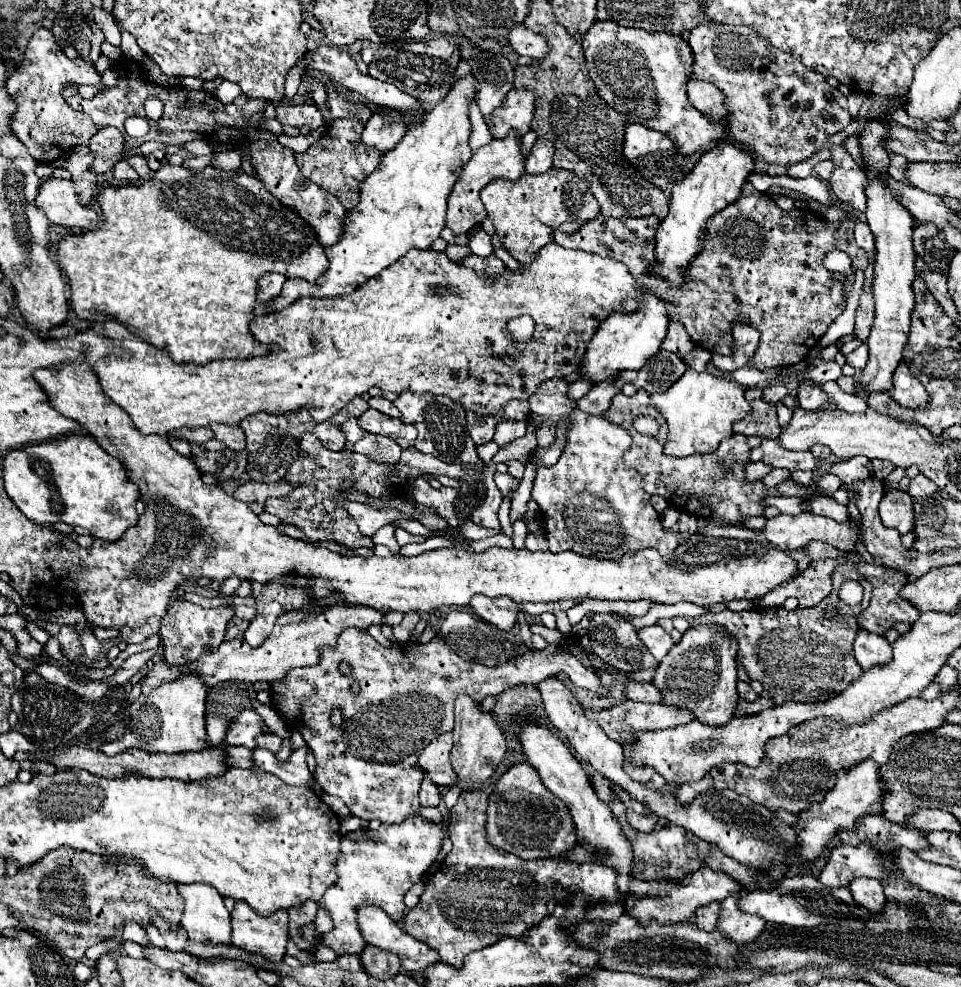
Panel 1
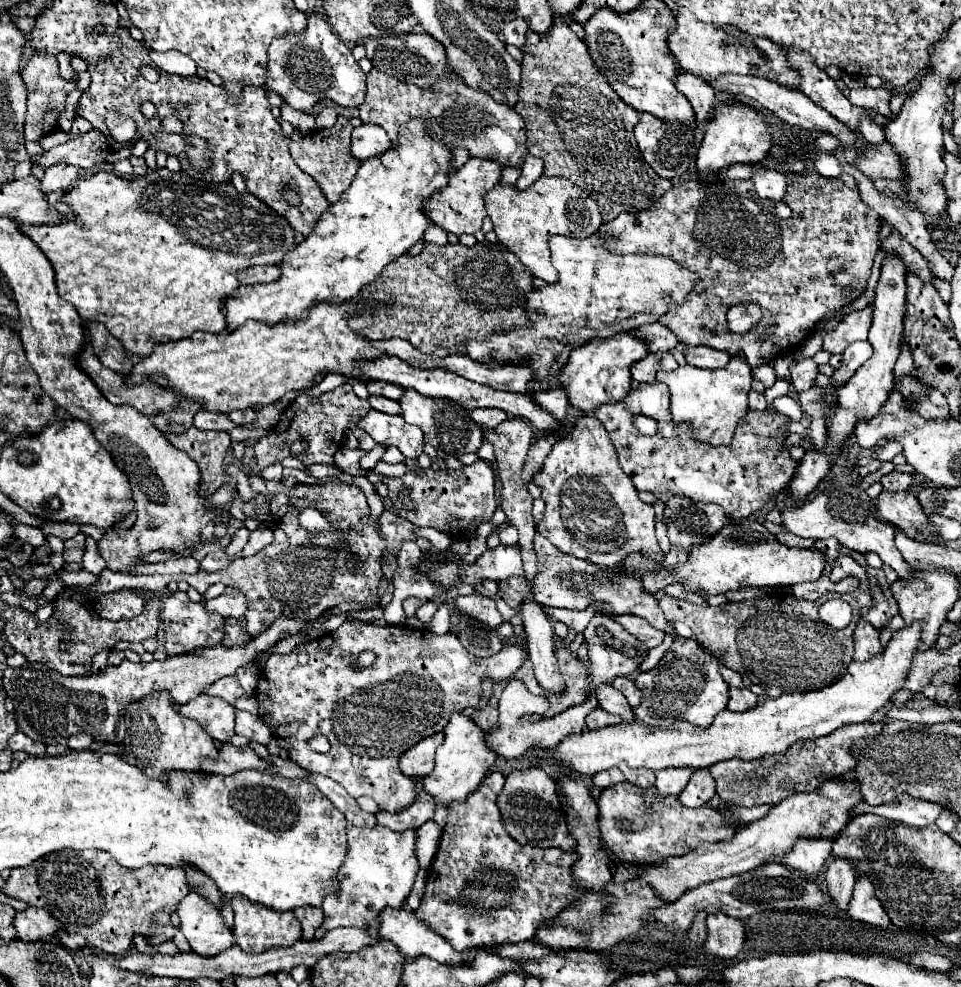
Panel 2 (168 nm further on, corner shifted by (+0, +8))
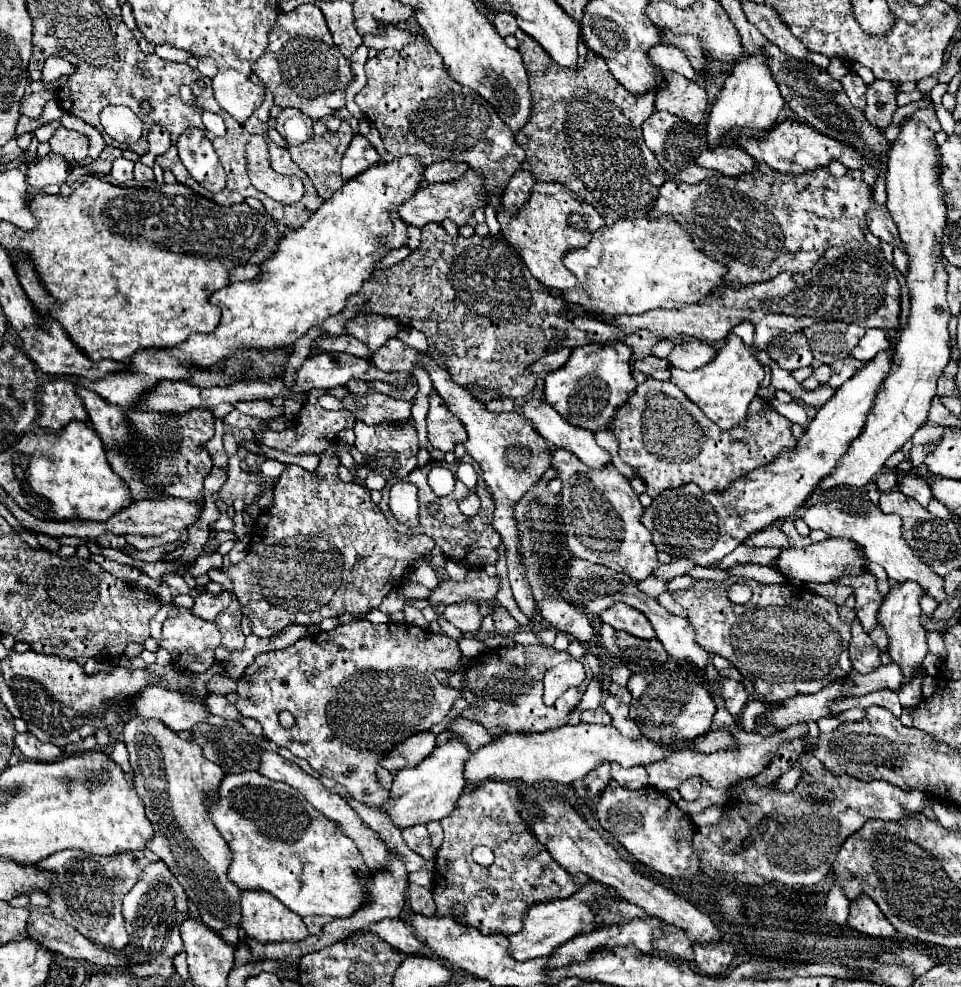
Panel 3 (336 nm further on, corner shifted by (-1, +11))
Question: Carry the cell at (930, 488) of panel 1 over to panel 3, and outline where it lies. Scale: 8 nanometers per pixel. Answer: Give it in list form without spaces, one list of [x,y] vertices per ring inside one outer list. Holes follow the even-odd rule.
[[[881,472],[877,476],[875,484],[877,484],[879,492],[889,492],[889,490],[893,490],[897,486],[897,474],[893,474],[893,472]]]

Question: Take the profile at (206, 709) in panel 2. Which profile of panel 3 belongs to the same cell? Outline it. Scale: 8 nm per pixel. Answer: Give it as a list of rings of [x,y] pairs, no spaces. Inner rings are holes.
[[[147,686],[139,698],[135,698],[135,710],[129,718],[161,720],[173,732],[191,730],[195,724],[209,716],[205,702],[195,700],[191,694],[171,692],[159,686]]]

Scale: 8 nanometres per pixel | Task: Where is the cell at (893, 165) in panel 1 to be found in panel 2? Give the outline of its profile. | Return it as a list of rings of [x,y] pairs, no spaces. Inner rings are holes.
[[[862,117],[862,125],[860,125],[860,133],[864,135],[864,139],[872,145],[882,145],[886,141],[886,135],[882,131],[882,127],[878,127],[872,119]]]

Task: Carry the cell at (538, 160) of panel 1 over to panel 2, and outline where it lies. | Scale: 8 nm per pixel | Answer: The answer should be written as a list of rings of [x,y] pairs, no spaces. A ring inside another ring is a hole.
[[[528,155],[526,161],[524,161],[524,165],[522,165],[522,175],[516,181],[516,187],[518,189],[526,189],[528,185],[532,185],[542,175],[542,169],[544,169],[544,161],[540,157]]]

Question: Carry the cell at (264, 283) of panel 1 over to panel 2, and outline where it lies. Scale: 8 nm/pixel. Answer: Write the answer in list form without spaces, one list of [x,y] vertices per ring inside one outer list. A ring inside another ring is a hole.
[[[264,265],[264,267],[248,267],[238,273],[242,285],[256,285],[256,283],[272,283],[280,277],[280,267]]]

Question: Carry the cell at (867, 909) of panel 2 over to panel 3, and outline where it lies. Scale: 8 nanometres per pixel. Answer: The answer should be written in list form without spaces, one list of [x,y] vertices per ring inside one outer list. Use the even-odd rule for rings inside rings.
[[[859,896],[851,904],[849,926],[871,938],[893,938],[895,936],[895,928],[891,926],[891,922],[883,916],[879,906],[869,896]]]

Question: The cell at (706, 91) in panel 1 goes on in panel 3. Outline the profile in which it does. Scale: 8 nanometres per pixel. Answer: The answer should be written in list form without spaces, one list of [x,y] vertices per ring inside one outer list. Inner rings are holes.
[[[663,72],[665,86],[657,90],[655,110],[665,110],[691,124],[699,124],[707,112],[707,92],[681,74]]]

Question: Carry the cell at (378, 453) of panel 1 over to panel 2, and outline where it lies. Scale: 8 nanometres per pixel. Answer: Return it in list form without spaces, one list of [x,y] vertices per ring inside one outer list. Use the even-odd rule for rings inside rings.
[[[376,445],[372,451],[368,451],[368,453],[360,459],[360,465],[362,465],[364,469],[372,469],[372,467],[376,467],[376,463],[382,459],[384,451],[386,451],[386,445]]]

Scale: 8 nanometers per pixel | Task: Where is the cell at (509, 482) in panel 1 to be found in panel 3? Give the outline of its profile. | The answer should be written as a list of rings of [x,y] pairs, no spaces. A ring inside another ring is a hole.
[[[431,392],[431,396],[429,396],[427,430],[429,430],[431,446],[441,452],[453,452],[453,448],[457,444],[467,440],[465,426],[459,422],[459,418],[455,418],[449,412],[443,398],[439,398],[439,394],[435,394],[435,392]]]

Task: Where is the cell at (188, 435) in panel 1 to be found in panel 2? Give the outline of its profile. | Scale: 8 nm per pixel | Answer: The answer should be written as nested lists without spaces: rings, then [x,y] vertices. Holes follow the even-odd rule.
[[[198,411],[194,415],[194,427],[196,429],[208,429],[208,431],[230,431],[236,425],[228,419],[224,413],[212,413],[212,411]]]

